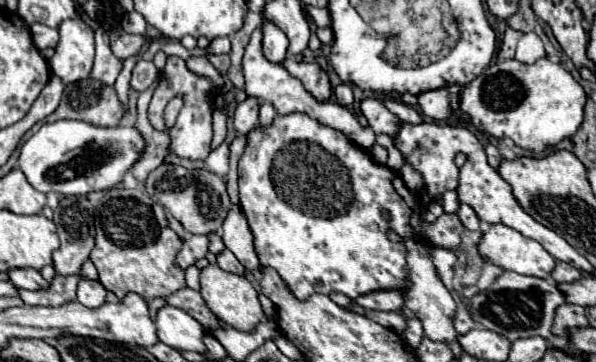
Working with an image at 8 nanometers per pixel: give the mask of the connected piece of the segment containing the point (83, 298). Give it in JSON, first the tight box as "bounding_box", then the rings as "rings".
{"bounding_box":[78,280,106,308],"rings":[[[80,280],[78,282],[78,302],[88,308],[98,308],[106,300],[106,290],[100,282],[92,280]]]}

